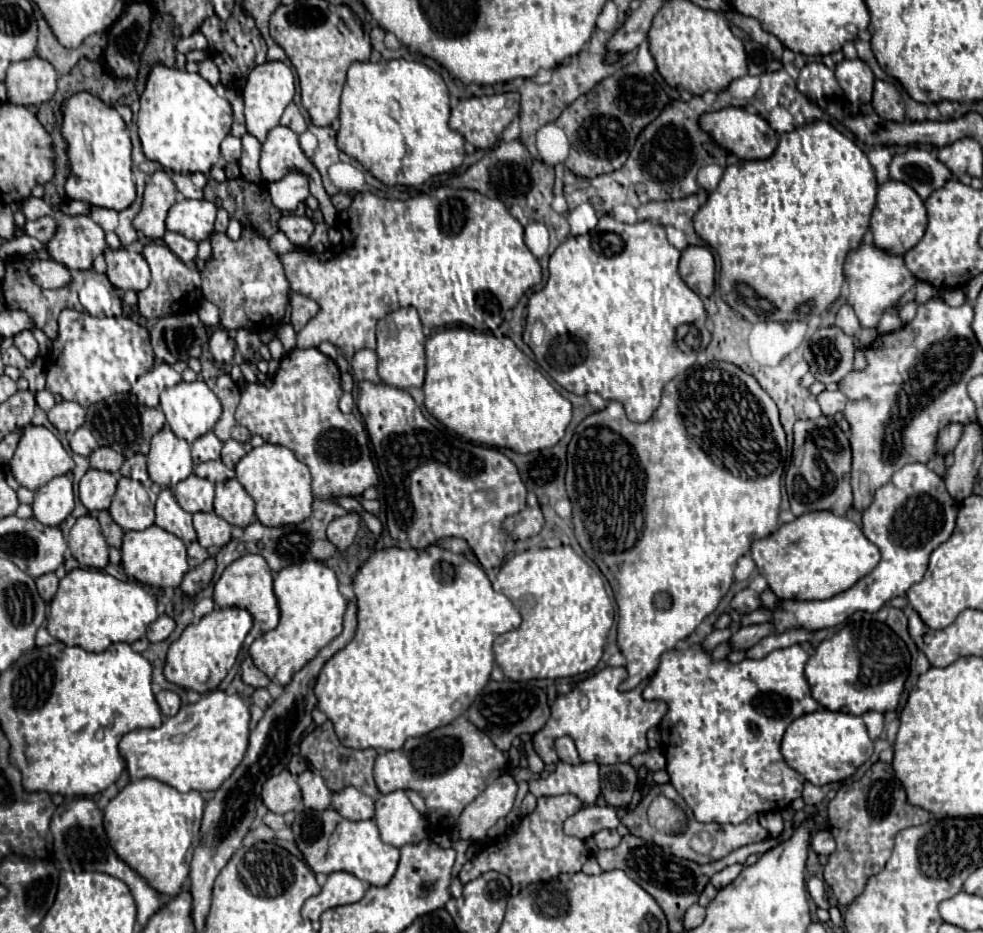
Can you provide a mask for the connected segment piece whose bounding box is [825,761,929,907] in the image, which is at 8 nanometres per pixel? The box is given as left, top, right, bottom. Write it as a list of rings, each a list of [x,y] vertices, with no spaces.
[[[877,761],[863,779],[845,783],[829,803],[827,811],[827,829],[833,833],[837,849],[829,855],[829,863],[825,865],[825,883],[833,889],[839,905],[849,905],[863,891],[869,875],[875,875],[885,867],[897,831],[927,821],[929,813],[921,807],[909,805],[901,781],[893,775],[891,765],[887,763]]]

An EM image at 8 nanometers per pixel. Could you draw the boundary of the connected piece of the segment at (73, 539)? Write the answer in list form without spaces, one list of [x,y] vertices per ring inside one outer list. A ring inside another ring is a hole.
[[[83,515],[69,531],[69,551],[81,567],[103,569],[109,563],[109,545],[93,515]]]

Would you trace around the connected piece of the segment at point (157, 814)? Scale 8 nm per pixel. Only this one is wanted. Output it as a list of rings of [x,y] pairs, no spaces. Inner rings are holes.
[[[137,779],[123,787],[105,807],[105,831],[117,855],[149,881],[161,895],[175,897],[187,881],[189,863],[199,843],[205,801],[201,793],[179,793],[157,779]]]

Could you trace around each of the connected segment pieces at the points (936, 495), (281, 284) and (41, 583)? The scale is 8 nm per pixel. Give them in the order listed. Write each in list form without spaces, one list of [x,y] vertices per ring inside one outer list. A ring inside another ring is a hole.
[[[911,463],[899,469],[887,485],[877,489],[873,503],[863,511],[863,533],[881,551],[879,565],[857,581],[851,589],[825,601],[775,601],[771,591],[765,591],[765,607],[773,609],[775,633],[789,627],[805,627],[809,631],[845,624],[855,611],[879,611],[889,599],[905,595],[911,585],[921,583],[929,555],[935,547],[945,543],[955,527],[959,503],[947,493],[943,479],[923,463]]]
[[[245,225],[241,231],[241,237],[237,241],[229,239],[227,233],[213,233],[209,237],[213,253],[211,259],[205,261],[205,267],[201,271],[201,291],[207,301],[215,303],[221,311],[221,325],[225,329],[249,329],[255,333],[263,333],[271,327],[277,327],[285,315],[285,309],[289,305],[289,281],[285,277],[285,269],[281,263],[281,257],[269,247],[269,241],[257,233],[253,225]]]
[[[55,573],[41,575],[41,577],[37,577],[35,581],[37,581],[37,591],[39,591],[41,599],[45,599],[45,603],[51,603],[51,599],[55,597],[57,587],[59,587],[59,579],[55,577]]]

